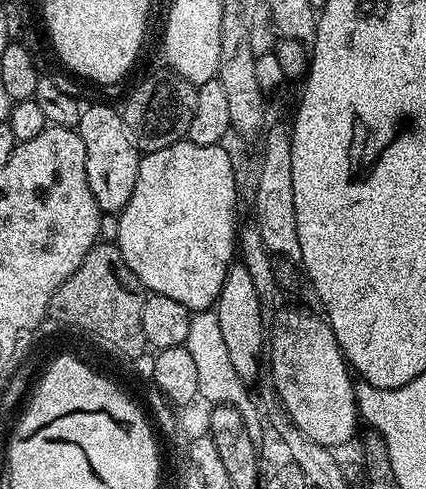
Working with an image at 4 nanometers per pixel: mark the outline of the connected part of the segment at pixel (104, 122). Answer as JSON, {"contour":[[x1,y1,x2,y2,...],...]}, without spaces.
{"contour":[[93,103,81,112,81,119,75,128,77,136,85,146,87,161,87,185,95,197,97,207,102,213,120,213,131,201,131,192,135,190,135,177,139,177,141,155,129,130,125,127,125,117,120,110,108,107,105,103]]}

